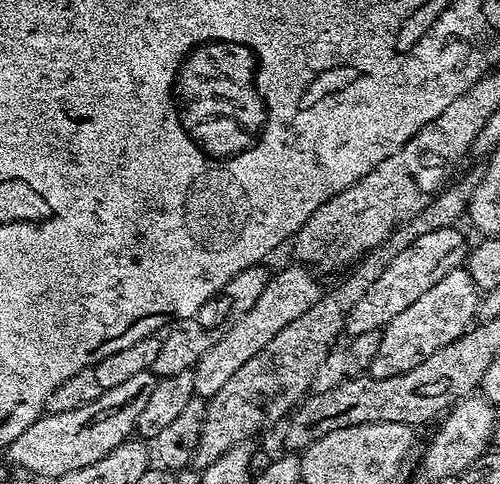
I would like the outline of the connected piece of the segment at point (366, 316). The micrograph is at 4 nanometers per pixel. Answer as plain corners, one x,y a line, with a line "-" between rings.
454,226
443,230
431,230
431,234
423,234
423,238
417,238
391,261
387,271
380,276
368,288
363,299
351,309
351,314
345,319
346,337
352,338
368,331
380,331
386,324
395,318
395,314
403,314
411,302
416,302
419,294
427,294
435,282
447,278
451,270
462,267
466,263
470,241
465,241
465,236
460,232
460,227

